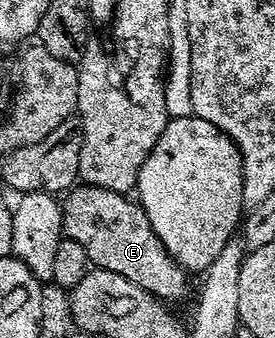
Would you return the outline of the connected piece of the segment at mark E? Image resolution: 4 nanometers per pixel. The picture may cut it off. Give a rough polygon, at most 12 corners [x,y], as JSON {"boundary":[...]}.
{"boundary":[[79,184],[61,198],[62,232],[91,266],[163,303],[187,270],[141,204]]}

